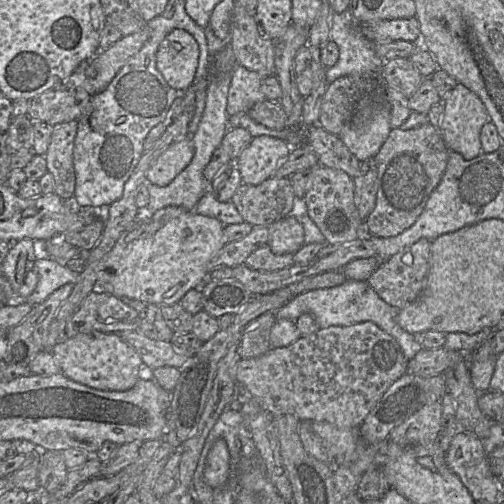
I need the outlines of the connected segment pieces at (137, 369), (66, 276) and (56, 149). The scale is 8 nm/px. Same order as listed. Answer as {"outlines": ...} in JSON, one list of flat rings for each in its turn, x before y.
{"outlines":[[[91,331,79,333,72,338,63,340,51,348,51,353,57,365,67,378,80,384,104,391,125,391,134,387,142,379,142,372,148,368,143,367,143,362,136,350,116,333,103,333]],[[38,249,38,258,35,261,35,268,38,274,38,283,32,294,24,301,32,306,38,305,44,302,54,291,66,284,76,284,80,273,74,272,55,260,49,258,45,254,40,254]],[[77,120,53,125,49,147,44,156,47,170,54,178,54,193,65,200,72,200,75,191,73,150,77,128]]]}

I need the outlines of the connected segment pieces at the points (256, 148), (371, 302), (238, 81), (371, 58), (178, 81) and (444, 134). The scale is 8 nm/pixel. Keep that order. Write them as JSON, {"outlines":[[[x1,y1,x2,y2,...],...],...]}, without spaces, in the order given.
{"outlines":[[[254,137,235,161,242,183,258,185,273,177,291,149,285,141,276,137]],[[376,257,352,260,340,270,346,277,346,282,339,286,310,290,297,295,275,312,276,319,285,318,295,322,301,314,312,313,315,315,320,329,372,322,396,341,406,359,411,359,423,348,414,340,412,334,397,324,397,309,384,302,366,282,373,273,377,261]],[[242,65,235,67,227,97,228,116,248,113,256,103,266,100,261,92,263,78,258,72,248,70]],[[348,10,333,14,329,40,337,44,339,58,326,70,328,85,343,76,379,73,382,61,375,53,374,43,362,34,359,24]],[[177,28,161,41,156,66,170,87,185,91,193,84,199,56,199,45,192,34]],[[458,83,441,100,443,115,438,131,448,150,459,153,465,160,472,160,484,153,481,147,480,133,484,124,489,122,487,110,479,97]]]}

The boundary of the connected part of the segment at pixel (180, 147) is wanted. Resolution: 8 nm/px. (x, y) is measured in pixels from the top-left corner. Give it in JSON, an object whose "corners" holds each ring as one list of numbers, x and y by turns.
{"corners":[[190,137,175,142,148,168,146,179,157,186,167,186,189,165,194,152]]}

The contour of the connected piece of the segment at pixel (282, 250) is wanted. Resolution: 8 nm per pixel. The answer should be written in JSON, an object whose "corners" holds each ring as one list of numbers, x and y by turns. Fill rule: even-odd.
{"corners":[[290,214,270,226,268,245,277,255,297,252,304,243,304,229,296,214]]}

